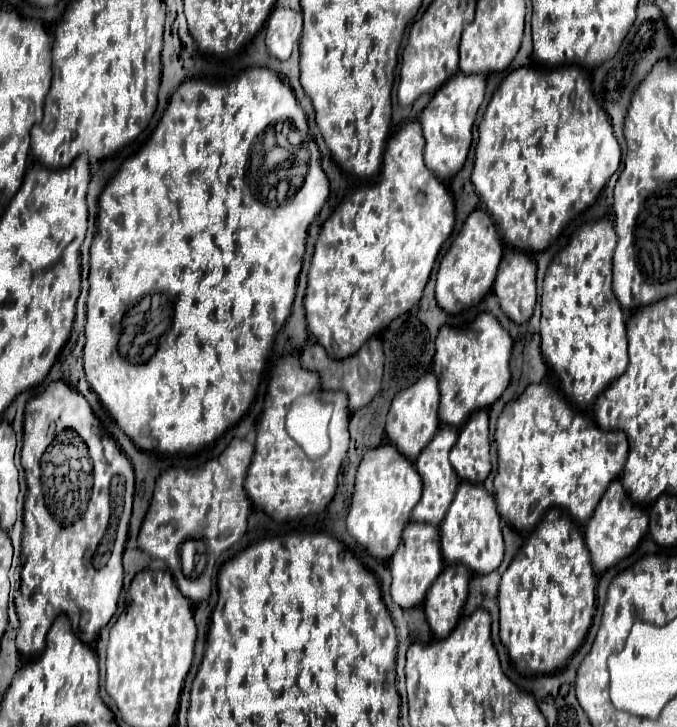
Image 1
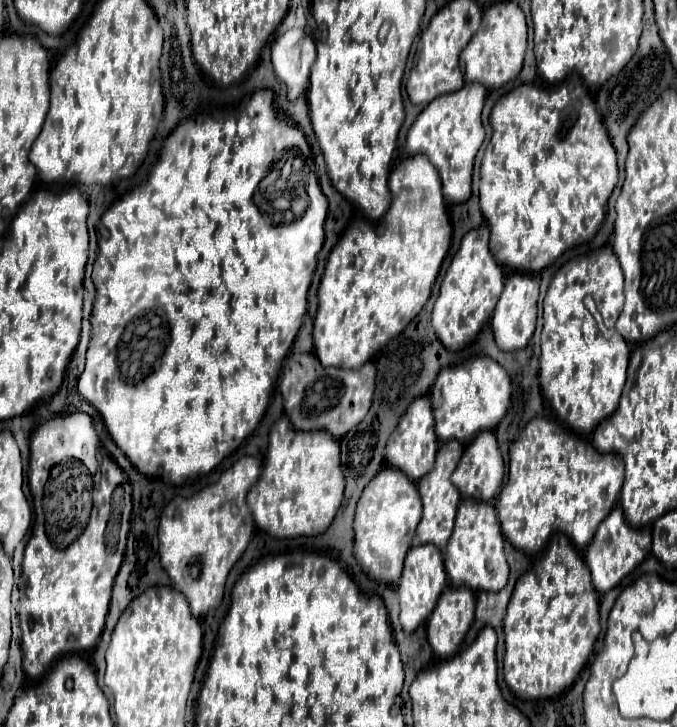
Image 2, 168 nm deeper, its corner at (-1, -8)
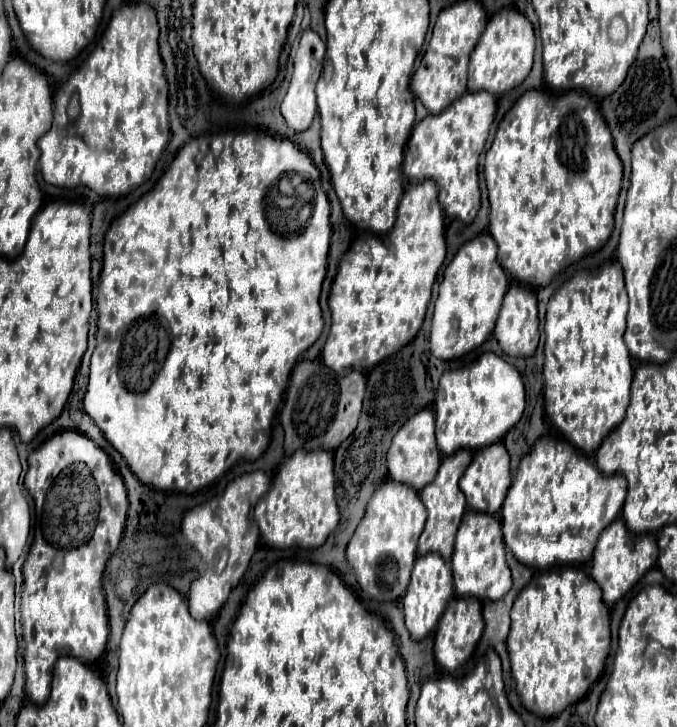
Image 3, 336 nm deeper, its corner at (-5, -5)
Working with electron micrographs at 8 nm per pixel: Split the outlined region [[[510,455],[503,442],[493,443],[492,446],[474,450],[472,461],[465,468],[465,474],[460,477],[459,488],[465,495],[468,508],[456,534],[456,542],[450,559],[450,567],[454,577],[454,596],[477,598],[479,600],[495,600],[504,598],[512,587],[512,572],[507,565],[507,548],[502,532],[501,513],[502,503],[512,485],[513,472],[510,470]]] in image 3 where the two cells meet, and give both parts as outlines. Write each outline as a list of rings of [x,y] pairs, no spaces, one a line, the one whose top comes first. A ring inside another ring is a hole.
[[[503,442],[493,443],[492,446],[474,450],[472,461],[465,468],[465,474],[460,477],[459,488],[465,495],[468,510],[481,511],[499,515],[502,503],[512,485],[513,472],[510,470],[510,455]]]
[[[466,510],[450,559],[454,577],[454,596],[495,600],[504,598],[512,587],[512,572],[506,560],[501,517],[481,511]]]

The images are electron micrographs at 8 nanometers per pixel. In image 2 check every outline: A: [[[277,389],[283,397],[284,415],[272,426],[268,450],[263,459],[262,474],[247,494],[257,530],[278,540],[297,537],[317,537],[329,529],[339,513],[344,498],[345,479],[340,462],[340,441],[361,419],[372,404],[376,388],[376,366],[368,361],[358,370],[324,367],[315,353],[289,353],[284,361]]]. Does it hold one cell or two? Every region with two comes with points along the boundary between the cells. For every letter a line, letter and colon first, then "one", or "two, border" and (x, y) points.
A: two, border (284, 414), (293, 429), (301, 432), (323, 430), (338, 440)

